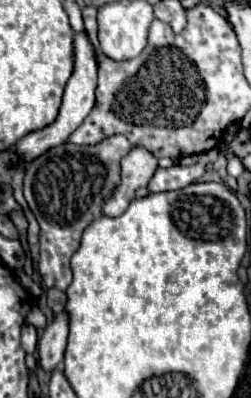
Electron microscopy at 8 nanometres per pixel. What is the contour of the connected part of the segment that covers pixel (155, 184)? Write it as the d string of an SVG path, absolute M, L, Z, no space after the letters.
M217 149L203 153L201 161L191 165L191 167L181 167L173 165L169 169L157 169L155 175L149 181L149 191L151 193L161 193L161 191L175 191L191 185L195 179L199 179L205 173L205 165L213 163L217 159Z

